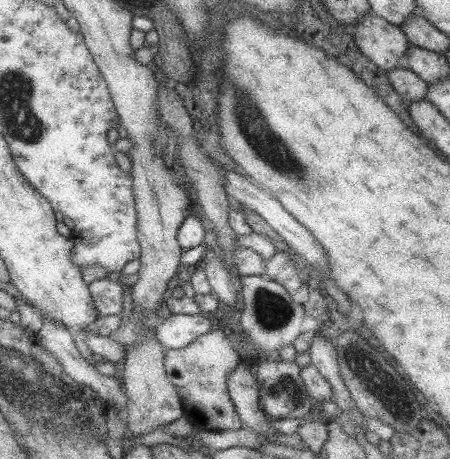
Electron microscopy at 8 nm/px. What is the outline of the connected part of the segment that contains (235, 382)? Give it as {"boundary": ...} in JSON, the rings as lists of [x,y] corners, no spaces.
{"boundary":[[[241,362],[226,375],[225,379],[228,396],[234,403],[235,411],[238,413],[242,424],[248,428],[251,428],[254,432],[268,437],[269,442],[280,443],[275,442],[275,436],[279,432],[277,432],[277,430],[273,430],[273,428],[269,426],[267,422],[270,420],[270,417],[266,416],[266,414],[264,414],[259,407],[259,388],[261,386],[259,385],[257,376],[252,374],[252,372],[248,370],[248,366]]]}

